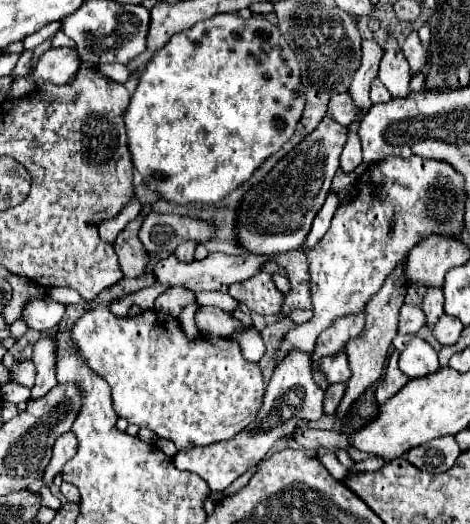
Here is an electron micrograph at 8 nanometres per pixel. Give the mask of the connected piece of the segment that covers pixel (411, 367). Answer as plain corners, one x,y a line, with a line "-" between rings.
413,338
399,356
399,368
407,378
423,378
439,370
437,352
421,338

